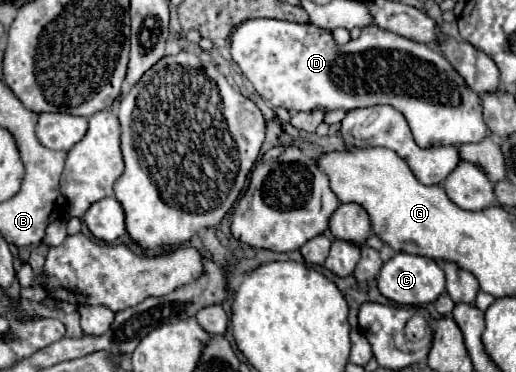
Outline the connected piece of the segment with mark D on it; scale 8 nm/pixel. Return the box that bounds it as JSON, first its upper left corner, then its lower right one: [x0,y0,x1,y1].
[230,18,488,148]

